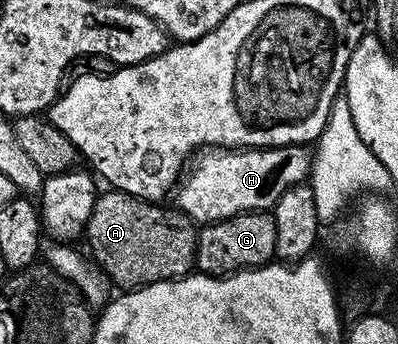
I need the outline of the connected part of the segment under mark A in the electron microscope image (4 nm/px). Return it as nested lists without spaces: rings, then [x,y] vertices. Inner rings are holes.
[[[108,189],[105,192],[105,195],[104,192],[97,194],[96,204],[88,218],[86,240],[88,239],[88,247],[92,250],[91,258],[99,264],[103,274],[112,283],[116,282],[120,289],[135,289],[158,281],[182,279],[196,267],[198,227],[188,215],[171,206],[164,207],[168,205],[161,205],[156,201],[139,199],[125,191]]]

